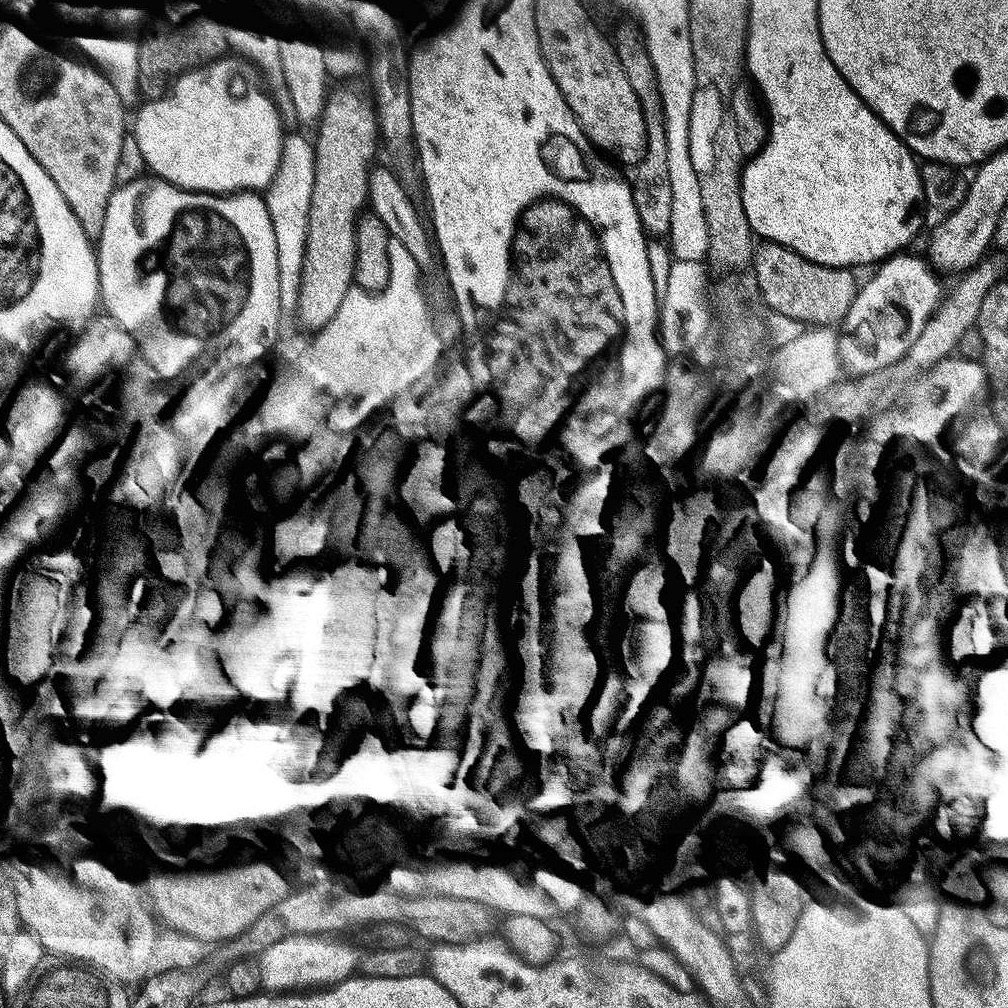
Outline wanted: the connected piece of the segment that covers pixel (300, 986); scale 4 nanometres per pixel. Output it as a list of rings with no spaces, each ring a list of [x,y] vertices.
[[[335,935],[298,936],[285,938],[271,946],[260,957],[262,989],[268,994],[287,994],[323,990],[357,975],[361,949],[356,949],[346,938]]]

